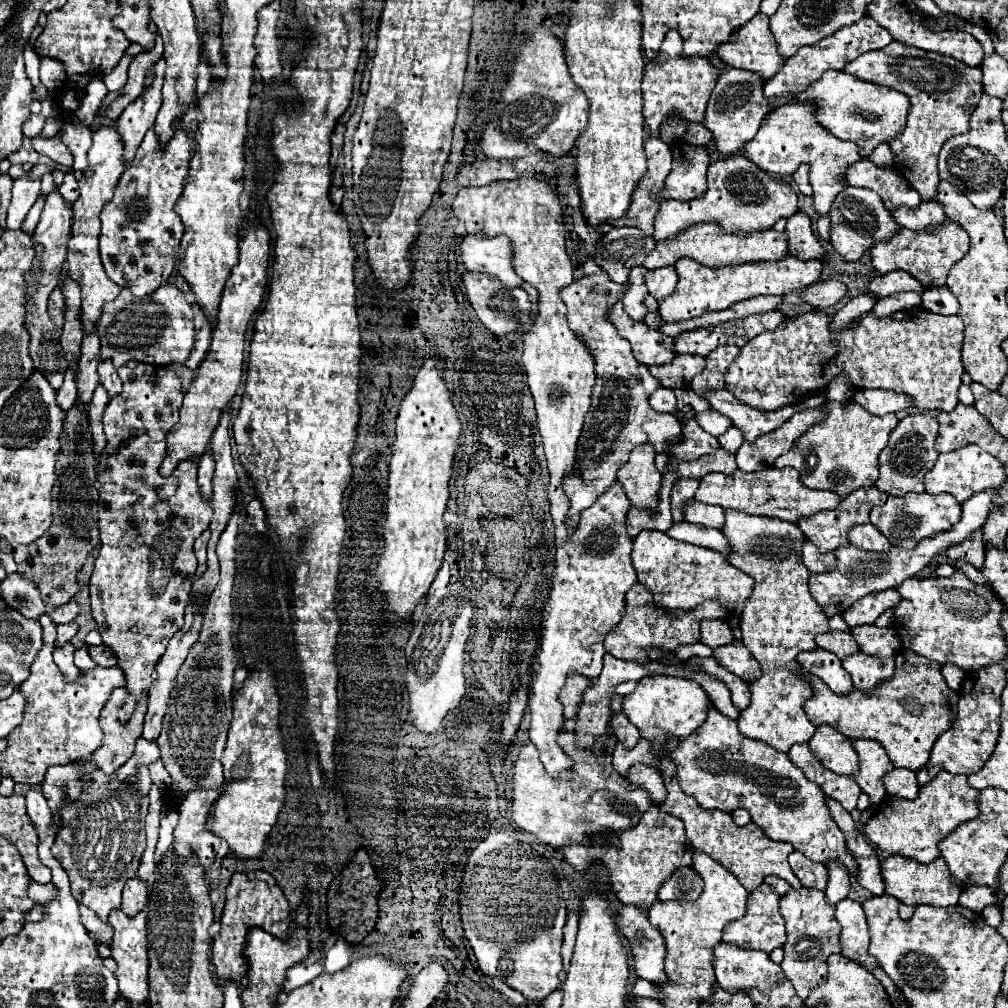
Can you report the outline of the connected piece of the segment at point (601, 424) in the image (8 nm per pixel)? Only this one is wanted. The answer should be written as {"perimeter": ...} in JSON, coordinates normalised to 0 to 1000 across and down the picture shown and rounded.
{"perimeter":[[[628,265],[624,273],[624,281],[620,287],[612,291],[612,281],[604,277],[602,271],[592,271],[578,275],[574,279],[568,279],[561,287],[557,287],[557,297],[563,303],[563,318],[564,324],[570,330],[576,330],[582,338],[582,346],[590,354],[590,370],[592,380],[586,394],[586,406],[580,414],[578,430],[574,434],[574,465],[570,467],[570,473],[561,473],[559,487],[563,489],[566,497],[564,505],[564,527],[570,523],[570,517],[574,517],[574,509],[590,499],[590,495],[604,485],[610,475],[616,461],[622,459],[624,449],[632,441],[648,441],[652,449],[662,447],[666,453],[666,443],[676,432],[676,420],[670,412],[654,410],[644,402],[646,390],[650,390],[656,380],[644,370],[644,364],[634,360],[628,350],[622,336],[612,332],[610,322],[602,316],[602,309],[616,299],[622,313],[630,318],[638,318],[642,313],[640,295],[644,293],[640,283],[640,265]]]}

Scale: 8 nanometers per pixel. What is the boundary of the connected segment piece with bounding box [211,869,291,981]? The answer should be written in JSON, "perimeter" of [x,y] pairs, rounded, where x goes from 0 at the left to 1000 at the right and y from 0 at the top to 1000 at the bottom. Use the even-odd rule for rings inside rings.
{"perimeter":[[[253,862],[247,866],[233,866],[229,870],[229,876],[225,880],[225,896],[219,910],[219,922],[211,932],[211,957],[215,959],[213,965],[217,971],[233,971],[239,973],[245,963],[245,953],[241,949],[243,939],[243,928],[245,922],[255,918],[263,922],[265,926],[283,932],[285,922],[289,916],[289,902],[287,896],[275,878],[275,874],[261,862]]]}

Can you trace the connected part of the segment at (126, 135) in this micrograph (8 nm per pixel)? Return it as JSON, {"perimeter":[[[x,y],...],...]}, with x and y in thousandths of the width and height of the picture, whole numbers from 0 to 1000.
{"perimeter":[[[160,57],[154,63],[152,68],[152,82],[142,88],[142,92],[128,102],[120,116],[118,116],[118,130],[122,132],[122,140],[126,142],[126,160],[128,164],[130,156],[134,156],[134,148],[144,136],[144,130],[154,122],[156,110],[160,106],[160,84],[162,84],[162,74],[164,74],[164,57]]]}

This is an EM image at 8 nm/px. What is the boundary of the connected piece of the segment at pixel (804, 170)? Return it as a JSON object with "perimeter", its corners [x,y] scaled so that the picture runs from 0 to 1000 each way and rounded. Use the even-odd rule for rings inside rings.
{"perimeter":[[[793,164],[793,168],[787,172],[787,180],[791,182],[793,189],[797,193],[805,193],[805,184],[803,184],[803,164]]]}

